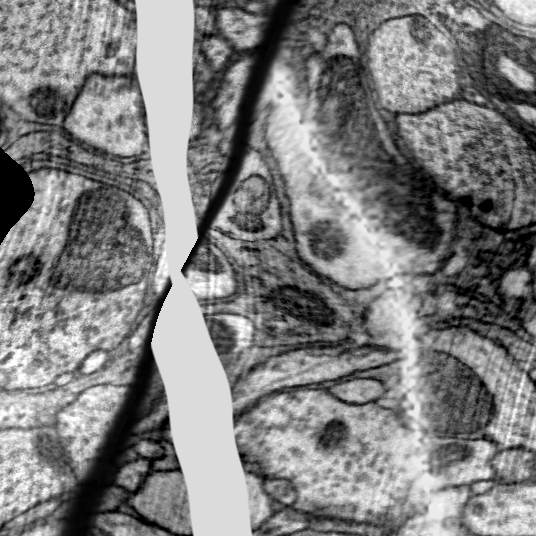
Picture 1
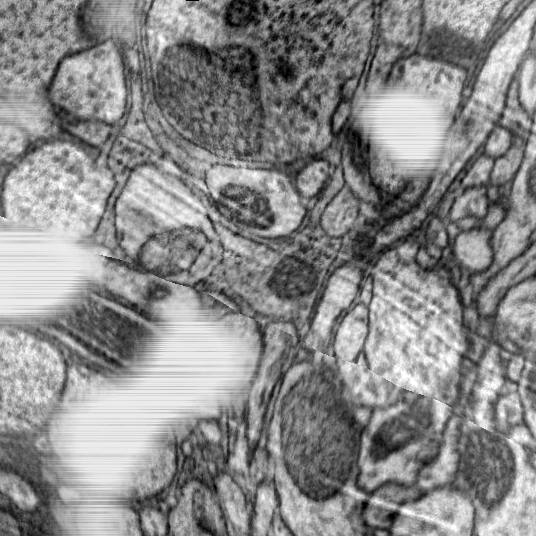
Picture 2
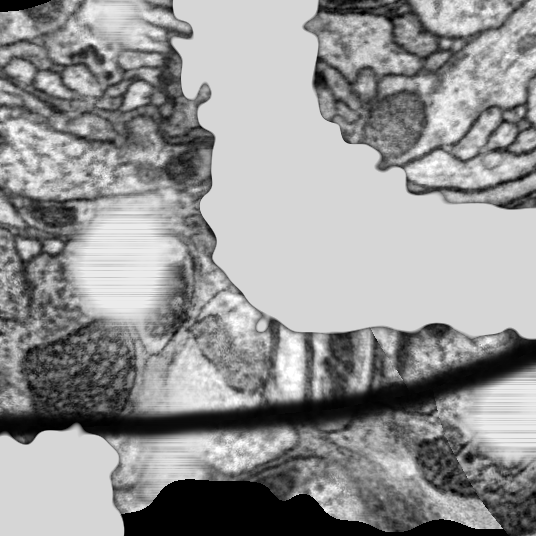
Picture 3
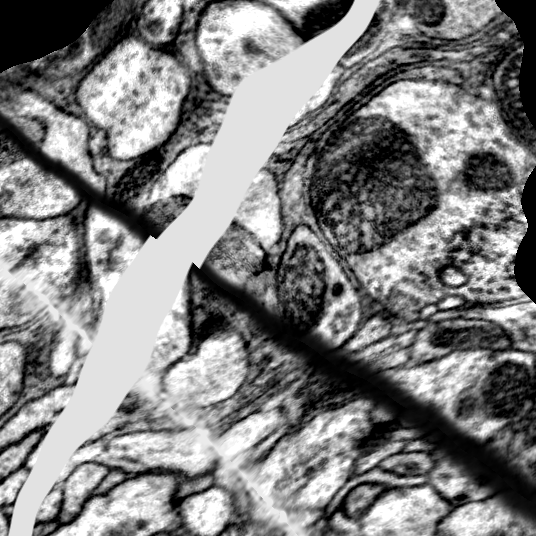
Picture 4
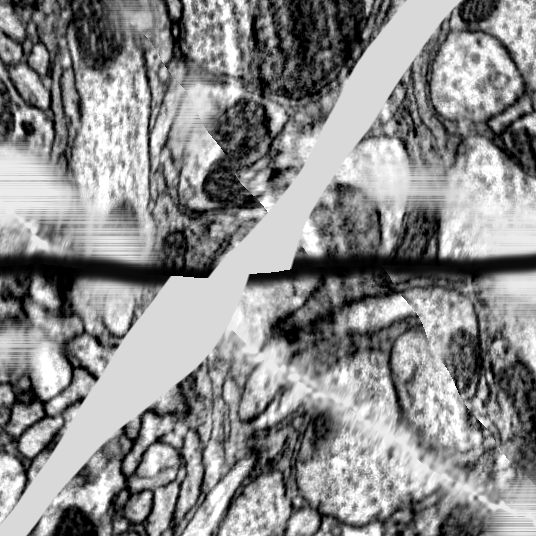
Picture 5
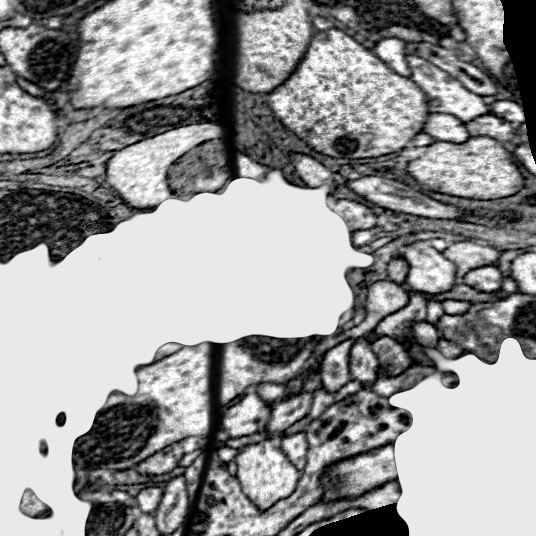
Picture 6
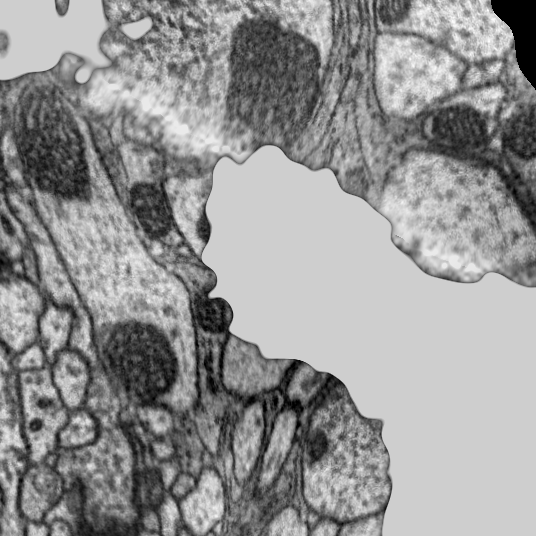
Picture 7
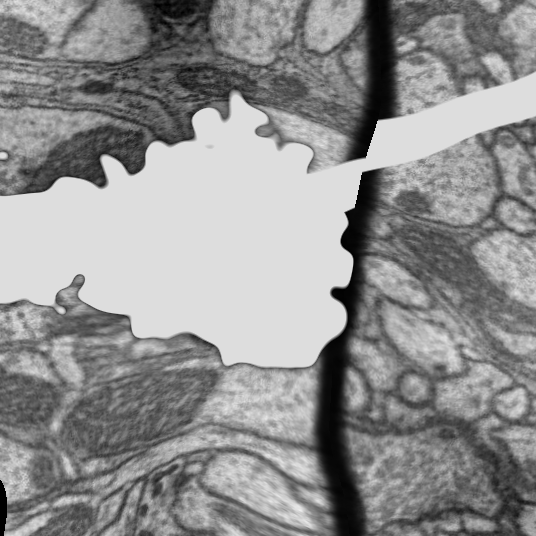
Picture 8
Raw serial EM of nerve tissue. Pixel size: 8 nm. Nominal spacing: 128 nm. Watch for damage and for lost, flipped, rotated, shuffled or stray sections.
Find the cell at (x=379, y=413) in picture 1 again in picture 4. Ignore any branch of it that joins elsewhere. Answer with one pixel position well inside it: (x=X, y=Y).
(x=310, y=461)

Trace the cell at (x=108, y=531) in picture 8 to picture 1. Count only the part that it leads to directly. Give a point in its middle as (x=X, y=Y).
(x=130, y=476)

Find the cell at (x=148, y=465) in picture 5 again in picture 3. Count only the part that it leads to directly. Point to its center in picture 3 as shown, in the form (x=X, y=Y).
(x=472, y=145)

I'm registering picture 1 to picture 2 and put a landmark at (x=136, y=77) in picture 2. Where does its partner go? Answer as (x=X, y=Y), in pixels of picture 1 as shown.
(x=104, y=160)

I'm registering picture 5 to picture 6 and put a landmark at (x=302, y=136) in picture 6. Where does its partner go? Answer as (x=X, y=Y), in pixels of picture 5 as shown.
(x=330, y=374)

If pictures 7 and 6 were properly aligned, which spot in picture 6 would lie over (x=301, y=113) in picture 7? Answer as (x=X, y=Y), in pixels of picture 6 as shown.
(x=65, y=198)

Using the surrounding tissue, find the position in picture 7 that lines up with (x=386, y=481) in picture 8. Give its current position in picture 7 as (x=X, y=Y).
(x=95, y=469)

